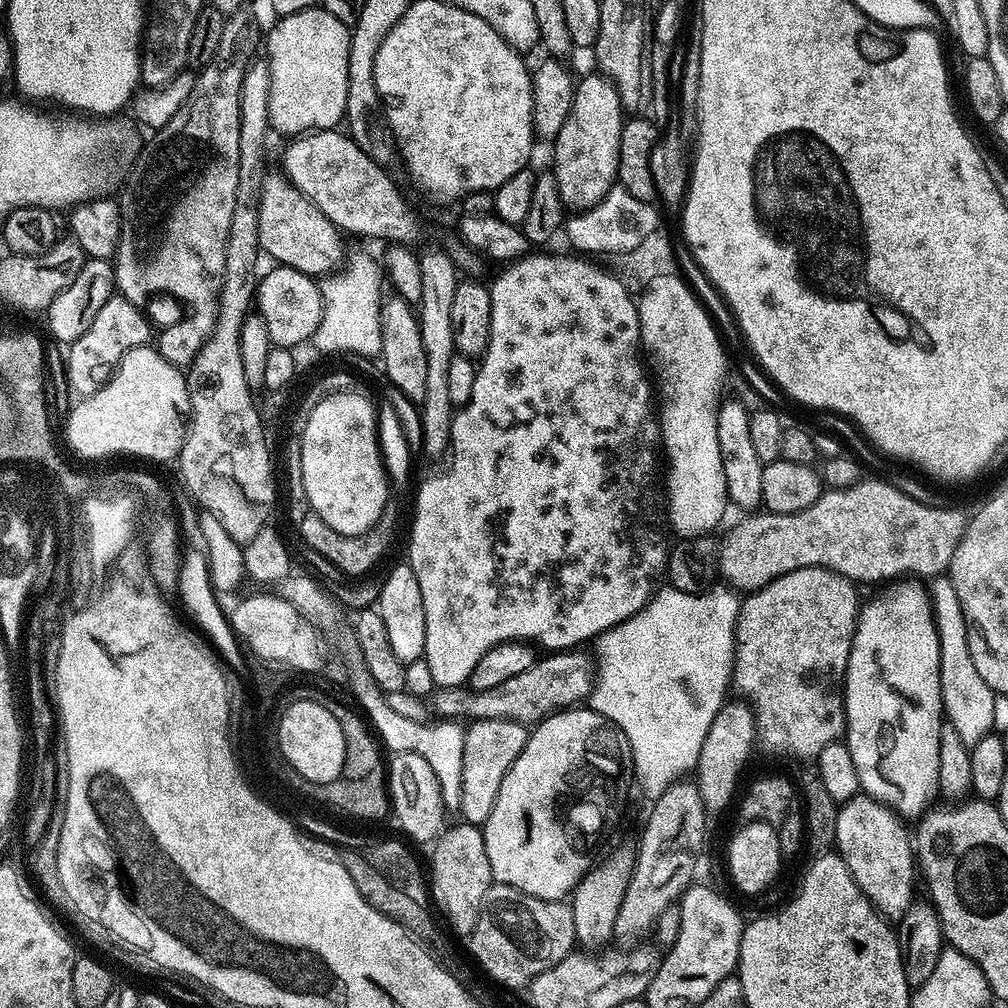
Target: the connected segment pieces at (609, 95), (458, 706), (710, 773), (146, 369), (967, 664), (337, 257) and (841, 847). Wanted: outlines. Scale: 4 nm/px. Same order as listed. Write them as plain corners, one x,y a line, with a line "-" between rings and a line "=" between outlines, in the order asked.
603,74
579,77
574,102
562,130
554,141
551,171
556,173
562,202
569,209
592,208
617,183
618,142
626,113
611,79
=
560,650
545,655
548,657
537,659
530,670
522,670
522,674
506,678
502,686
494,686
485,692
441,691
440,700
446,707
452,708
451,715
456,718
516,720
525,726
535,726
555,712
583,705
591,697
594,691
594,660
580,651
584,650
=
729,699
718,710
714,722
710,722
706,742
702,742
700,757
694,769
695,775
700,775
698,783
702,802
709,813
720,812
731,802
736,792
736,783
740,780
740,771
752,752
752,743
758,740
756,713
751,703
740,700
=
152,346
127,352
120,359
112,377
97,392
77,399
75,403
68,416
68,444
77,457
85,456
84,460
88,462
100,462
103,456
120,455
141,456
144,460
175,461
184,445
184,435
188,433
192,411
185,373
=
936,578
931,584
932,617
936,620
940,643
940,693
944,713
947,721
958,730
962,742
971,746
993,731
992,727
997,723
994,718
994,702
997,695
990,690
990,686
986,686
986,681
978,675
978,669
974,666
966,618
962,614
962,602
958,602
958,593
954,591
951,579
=
277,174
277,176
265,175
264,189
260,193
258,211
260,214
258,238
265,257
273,256
276,259
273,261
277,265
293,268
313,278
327,278
339,269
336,267
344,260
345,237
340,229
336,227
336,224
330,222
330,218
326,218
326,214
322,214
322,210
318,210
318,206
314,206
314,202
310,202
310,198
302,195
288,181
287,176
283,174
=
858,794
852,800
843,801
837,814
835,851
846,862
857,886
881,916
892,922
899,922
914,902
912,883
918,880
918,860
914,855
914,840
904,829
905,821
888,805
867,794

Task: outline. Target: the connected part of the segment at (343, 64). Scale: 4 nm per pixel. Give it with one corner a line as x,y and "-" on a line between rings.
323,6
281,16
266,32
270,66
270,110
268,122
284,138
295,138
317,130
332,130
345,119
348,101
349,25
338,22

